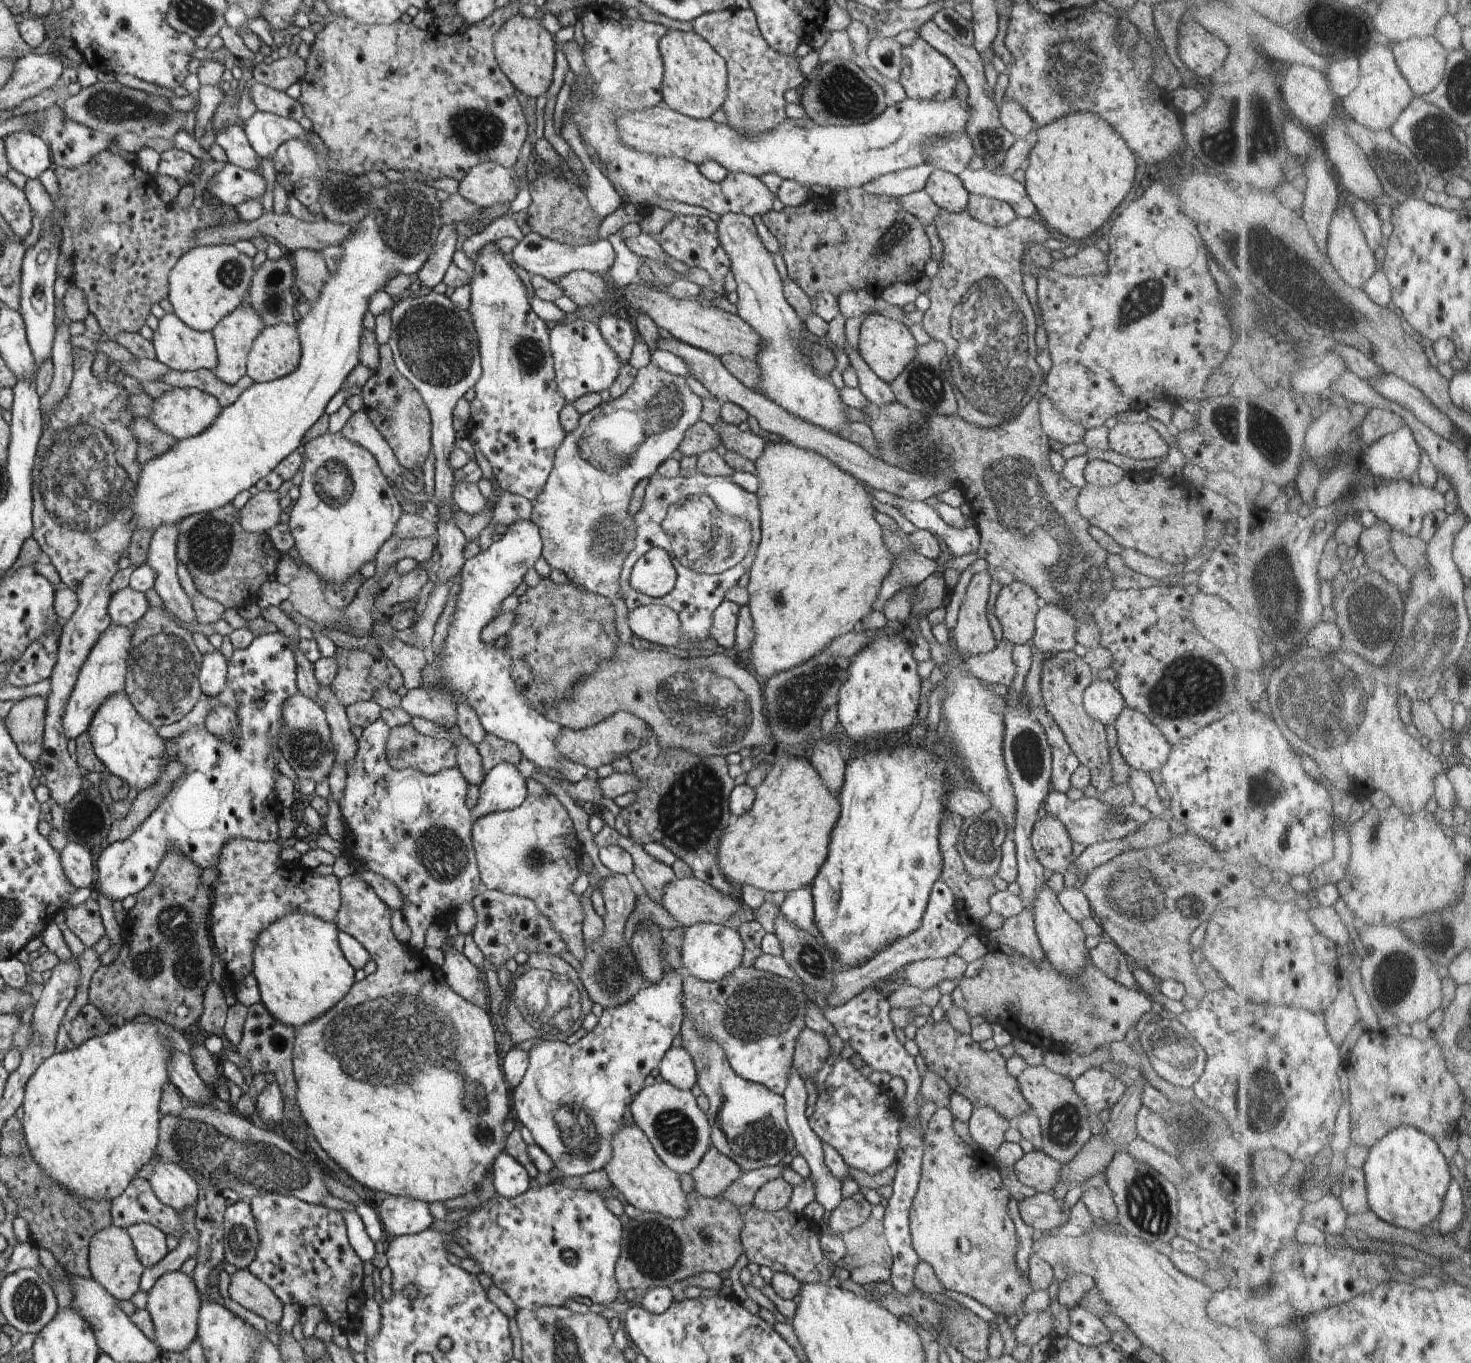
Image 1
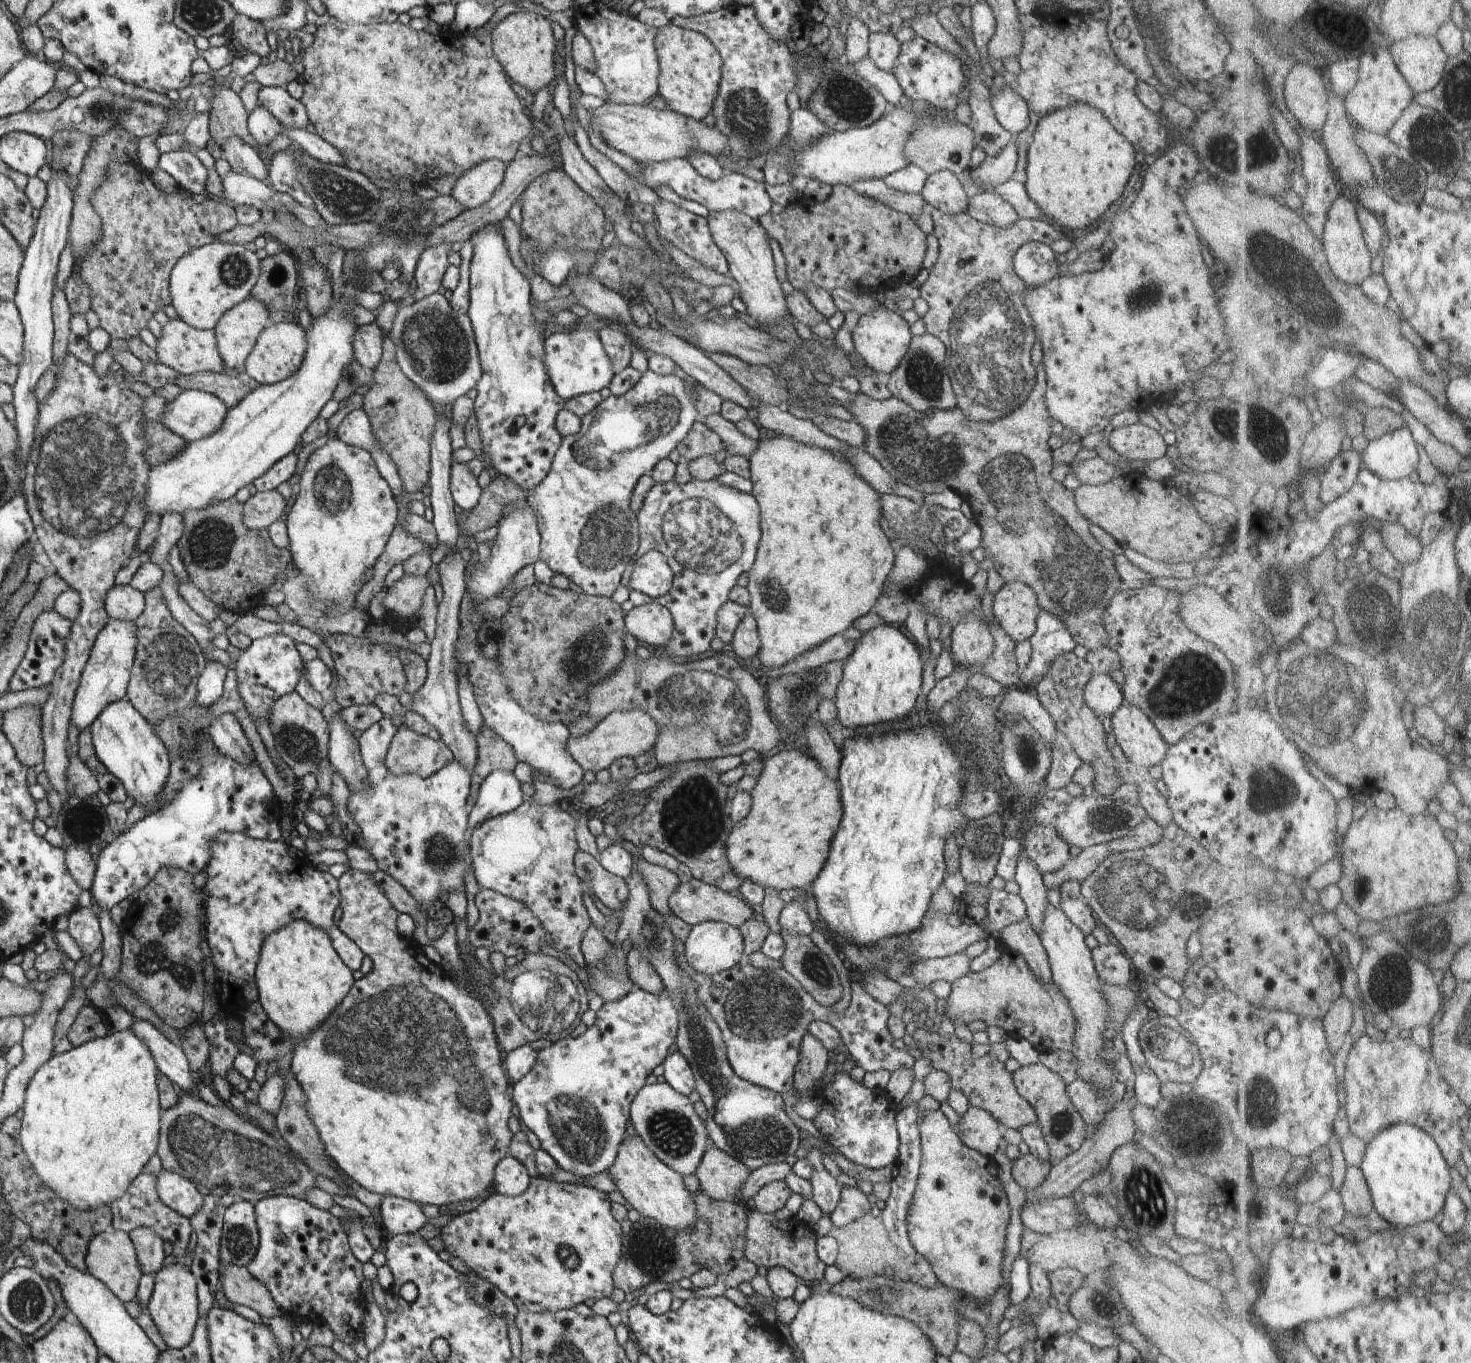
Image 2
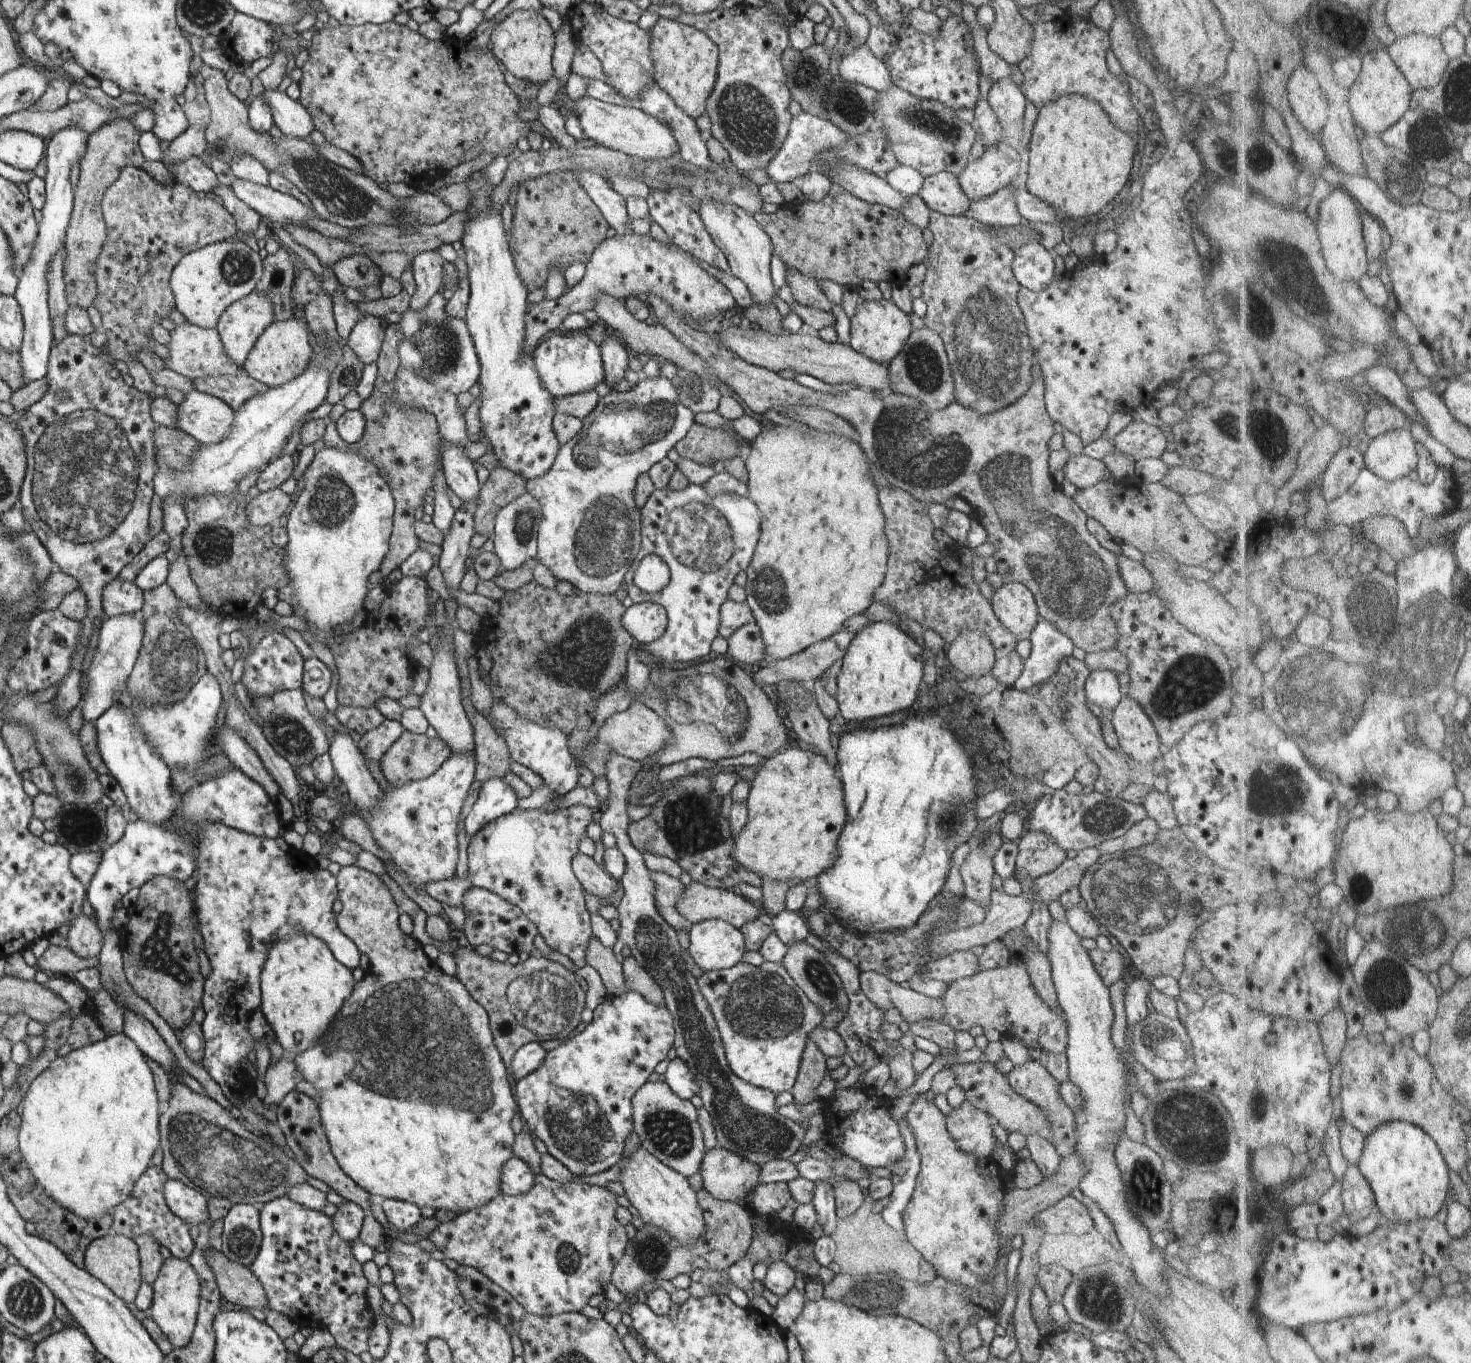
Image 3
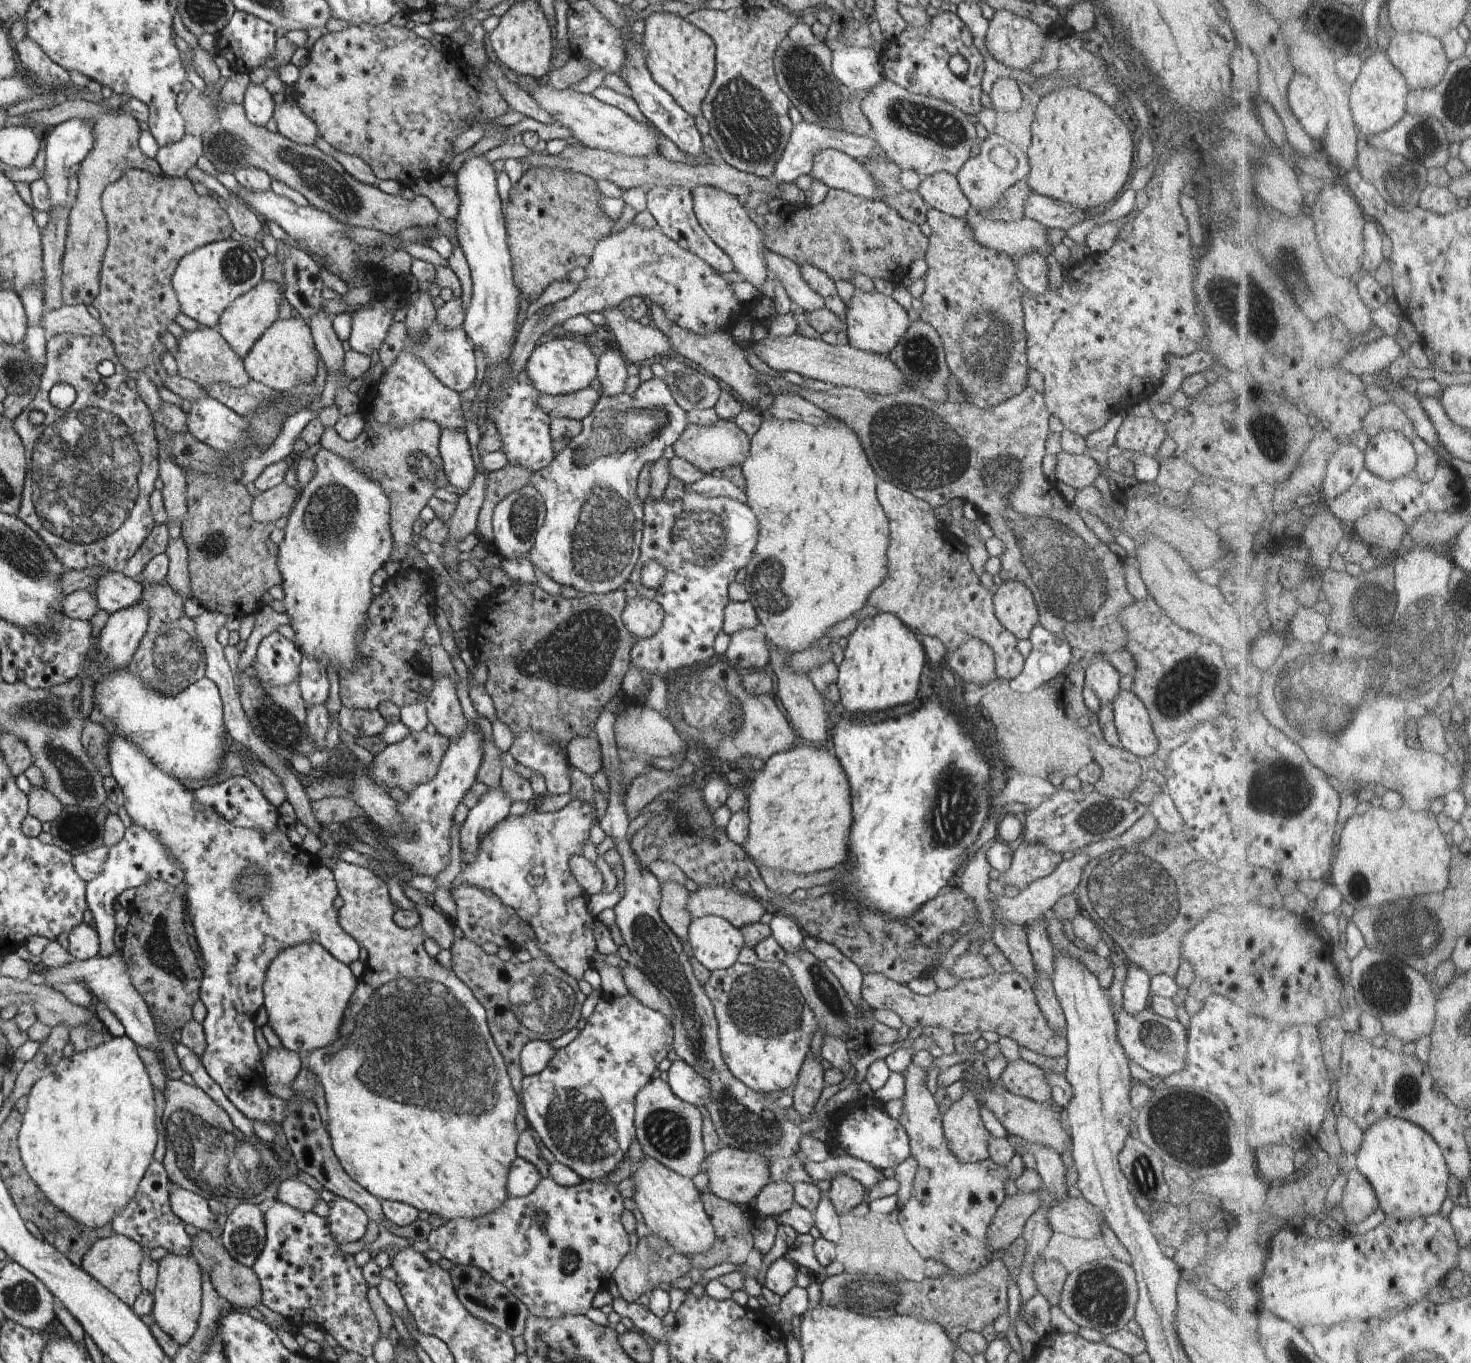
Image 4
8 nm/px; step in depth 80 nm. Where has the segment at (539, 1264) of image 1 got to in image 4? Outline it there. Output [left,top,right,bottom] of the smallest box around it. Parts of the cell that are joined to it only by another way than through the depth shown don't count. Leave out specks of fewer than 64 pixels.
[427,1177,630,1316]

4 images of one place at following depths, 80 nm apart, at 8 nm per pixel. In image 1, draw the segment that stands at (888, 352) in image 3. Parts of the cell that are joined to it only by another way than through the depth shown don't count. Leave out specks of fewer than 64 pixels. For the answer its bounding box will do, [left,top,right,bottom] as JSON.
[858,313,918,384]

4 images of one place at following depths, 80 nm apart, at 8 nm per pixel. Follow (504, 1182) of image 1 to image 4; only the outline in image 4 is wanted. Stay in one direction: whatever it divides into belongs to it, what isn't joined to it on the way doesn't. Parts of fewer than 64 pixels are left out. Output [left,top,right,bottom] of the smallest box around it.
[506,1158,541,1197]

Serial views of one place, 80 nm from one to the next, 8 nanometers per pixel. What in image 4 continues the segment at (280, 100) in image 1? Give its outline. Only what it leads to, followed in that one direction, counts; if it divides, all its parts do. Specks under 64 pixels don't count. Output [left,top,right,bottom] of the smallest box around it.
[273,100,319,146]

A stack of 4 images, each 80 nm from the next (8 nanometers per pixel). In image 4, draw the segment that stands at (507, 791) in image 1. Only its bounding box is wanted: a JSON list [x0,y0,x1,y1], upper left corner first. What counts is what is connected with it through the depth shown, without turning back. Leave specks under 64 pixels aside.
[460,786,511,865]

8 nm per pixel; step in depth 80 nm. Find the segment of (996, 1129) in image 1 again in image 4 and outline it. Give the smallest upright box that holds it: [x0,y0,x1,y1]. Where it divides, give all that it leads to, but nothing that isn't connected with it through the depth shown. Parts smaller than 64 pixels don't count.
[942,1088,991,1162]

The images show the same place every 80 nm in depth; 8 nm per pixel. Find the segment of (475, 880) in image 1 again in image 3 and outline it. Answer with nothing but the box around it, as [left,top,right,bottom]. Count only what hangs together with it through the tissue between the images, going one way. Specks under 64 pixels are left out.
[353,719,475,891]

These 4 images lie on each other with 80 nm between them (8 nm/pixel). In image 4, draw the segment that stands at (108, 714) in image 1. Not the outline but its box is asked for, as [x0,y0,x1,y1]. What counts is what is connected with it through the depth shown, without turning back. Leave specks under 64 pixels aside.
[100,715,358,1128]

